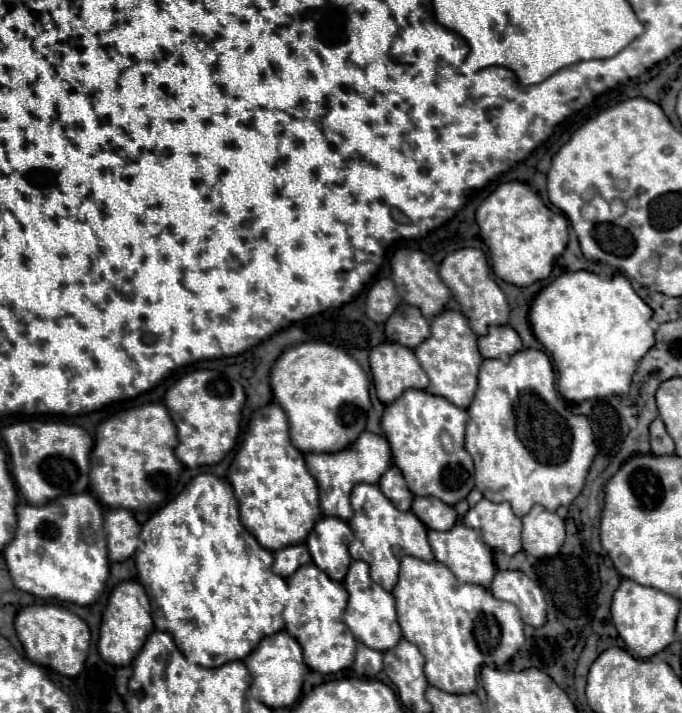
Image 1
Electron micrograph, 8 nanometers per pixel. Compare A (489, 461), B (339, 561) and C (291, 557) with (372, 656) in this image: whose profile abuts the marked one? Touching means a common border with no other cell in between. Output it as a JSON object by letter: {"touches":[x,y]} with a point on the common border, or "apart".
{"A":"apart","B":"apart","C":"apart"}

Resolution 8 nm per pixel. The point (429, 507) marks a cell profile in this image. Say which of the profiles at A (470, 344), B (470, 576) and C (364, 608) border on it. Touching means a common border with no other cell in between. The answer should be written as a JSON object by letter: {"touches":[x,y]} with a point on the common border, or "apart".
{"A":"apart","B":{"touches":[444,530]},"C":"apart"}

